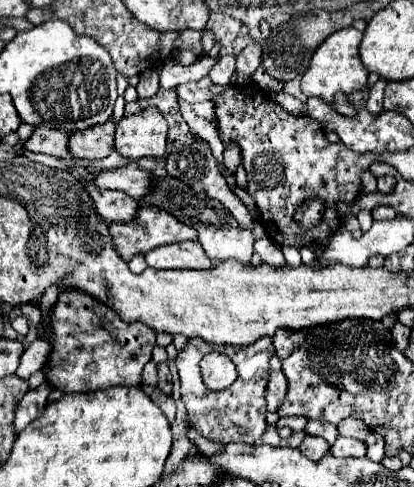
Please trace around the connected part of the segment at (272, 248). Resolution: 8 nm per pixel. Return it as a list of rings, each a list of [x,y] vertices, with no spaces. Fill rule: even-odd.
[[[272,239],[256,241],[254,251],[262,257],[262,263],[266,263],[266,265],[276,265],[276,269],[280,269],[280,265],[286,265],[286,259],[284,259],[280,247]]]

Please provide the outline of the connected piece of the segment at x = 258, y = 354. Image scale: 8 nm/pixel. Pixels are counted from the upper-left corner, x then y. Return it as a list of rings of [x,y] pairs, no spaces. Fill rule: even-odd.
[[[190,337],[184,345],[184,349],[178,351],[176,367],[182,381],[182,401],[188,409],[188,421],[190,427],[200,431],[206,439],[216,443],[256,443],[262,433],[266,431],[266,387],[270,377],[270,357],[274,355],[272,337],[260,337],[260,341],[254,341],[252,345],[212,345],[208,341],[200,341],[196,337]],[[218,351],[232,359],[232,363],[238,369],[238,379],[224,389],[224,391],[210,391],[200,377],[200,359],[202,355]]]

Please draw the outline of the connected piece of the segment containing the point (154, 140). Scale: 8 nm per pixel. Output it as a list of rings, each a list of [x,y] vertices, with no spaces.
[[[142,107],[136,115],[126,115],[116,123],[114,147],[128,159],[162,157],[166,153],[168,125],[156,107]]]

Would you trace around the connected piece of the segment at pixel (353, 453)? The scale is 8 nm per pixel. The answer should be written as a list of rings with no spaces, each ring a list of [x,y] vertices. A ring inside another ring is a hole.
[[[338,437],[332,445],[334,457],[366,457],[366,445],[358,439],[350,437]]]

